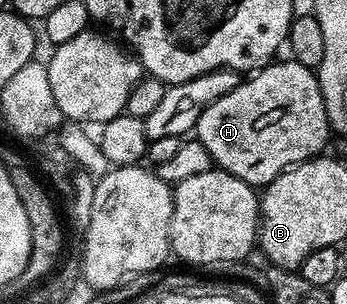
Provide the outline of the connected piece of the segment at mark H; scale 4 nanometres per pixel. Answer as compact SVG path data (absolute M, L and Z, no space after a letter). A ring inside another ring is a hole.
M273 56L258 68L232 78L194 116L190 130L210 152L213 163L226 172L245 180L266 177L276 166L317 149L320 129L325 129L324 113L318 100L316 81L309 67L298 64L287 56Z

